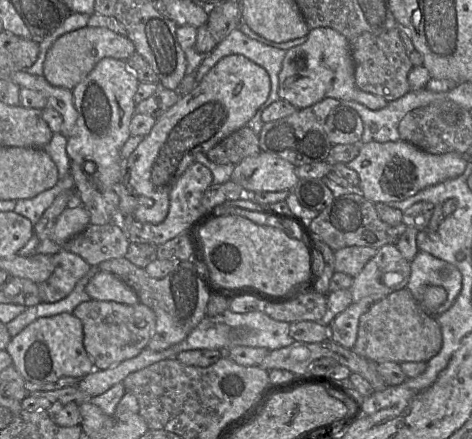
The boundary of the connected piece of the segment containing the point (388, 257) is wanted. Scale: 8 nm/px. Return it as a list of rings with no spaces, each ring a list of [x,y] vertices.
[[[386,244],[377,249],[375,256],[353,277],[350,287],[352,300],[358,302],[369,298],[375,302],[406,288],[410,271],[410,262],[402,256],[397,246]]]

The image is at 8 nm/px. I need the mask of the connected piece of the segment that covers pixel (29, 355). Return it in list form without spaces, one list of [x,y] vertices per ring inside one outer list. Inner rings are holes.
[[[73,313],[40,317],[13,336],[7,353],[21,376],[32,383],[54,383],[65,376],[82,378],[95,367],[83,344],[83,324]]]

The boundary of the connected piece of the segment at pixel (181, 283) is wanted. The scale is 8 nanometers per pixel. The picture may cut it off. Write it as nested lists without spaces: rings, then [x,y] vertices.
[[[126,257],[103,261],[98,267],[119,277],[136,292],[140,303],[154,311],[155,333],[147,346],[152,351],[162,351],[181,342],[207,316],[207,304],[212,295],[189,260],[179,262],[173,271],[159,279],[150,277],[145,269],[134,265]]]

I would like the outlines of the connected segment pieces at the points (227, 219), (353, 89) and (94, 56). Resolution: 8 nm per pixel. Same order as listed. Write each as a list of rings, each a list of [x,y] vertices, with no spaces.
[[[246,210],[248,219],[220,215],[200,230],[212,279],[223,289],[257,287],[270,295],[283,296],[312,272],[312,258],[304,244],[302,229],[294,222]]]
[[[328,27],[310,29],[306,41],[286,51],[279,72],[278,94],[297,109],[307,108],[325,98],[356,101],[370,110],[383,108],[387,101],[381,96],[360,90],[355,84],[355,67],[350,42],[338,31]]]
[[[86,26],[68,32],[54,41],[43,62],[43,74],[53,86],[72,90],[103,58],[126,61],[135,53],[133,42],[105,27]]]

